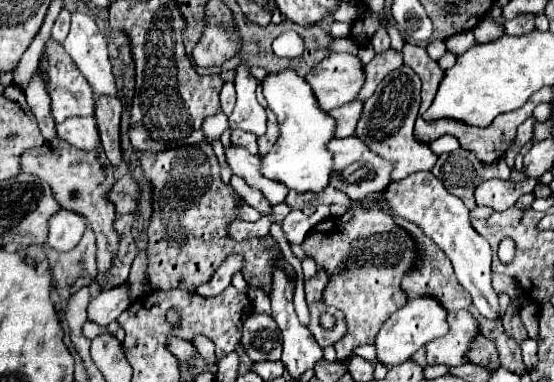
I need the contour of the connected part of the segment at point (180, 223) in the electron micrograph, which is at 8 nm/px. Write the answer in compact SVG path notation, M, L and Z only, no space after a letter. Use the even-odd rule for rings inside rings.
M203 141L199 145L187 145L177 149L167 149L155 155L141 155L143 179L153 187L153 215L147 227L147 257L149 257L149 283L153 289L185 289L195 291L199 285L207 283L215 273L215 267L223 263L229 255L243 255L243 277L247 283L271 293L273 281L273 255L269 247L279 249L275 239L251 239L235 241L227 227L231 221L239 219L237 205L239 195L231 185L221 181L219 163L213 147Z

